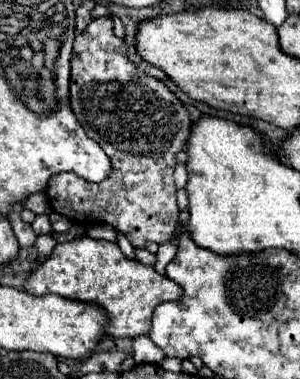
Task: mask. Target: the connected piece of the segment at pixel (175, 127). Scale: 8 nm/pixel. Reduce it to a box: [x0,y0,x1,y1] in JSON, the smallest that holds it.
[46,16,192,248]

